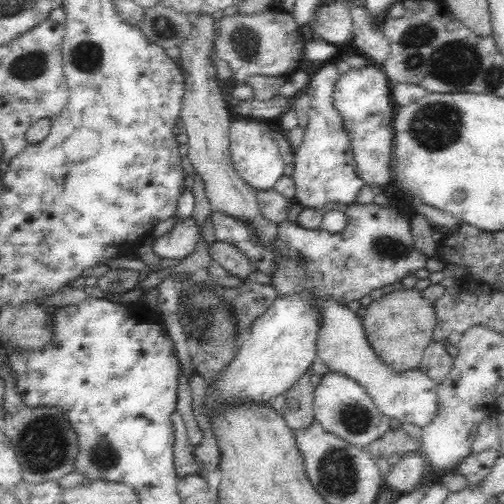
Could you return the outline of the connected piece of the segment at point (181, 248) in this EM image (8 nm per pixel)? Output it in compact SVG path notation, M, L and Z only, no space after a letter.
M188 218L183 224L174 226L172 231L154 238L152 250L168 263L188 256L197 241L198 228L192 218Z

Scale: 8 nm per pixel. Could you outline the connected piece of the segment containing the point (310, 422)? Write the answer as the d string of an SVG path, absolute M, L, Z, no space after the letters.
M312 369L282 394L269 398L270 403L282 412L294 431L304 431L315 424L312 410L314 386L309 381L310 371Z

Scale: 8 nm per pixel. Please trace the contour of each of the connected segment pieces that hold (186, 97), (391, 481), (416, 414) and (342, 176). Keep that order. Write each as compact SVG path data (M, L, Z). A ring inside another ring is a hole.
M209 12L186 14L190 27L183 39L177 42L176 48L178 48L177 68L183 68L181 73L184 79L184 94L181 95L178 116L188 136L189 160L196 172L202 176L211 210L226 211L228 214L236 215L237 218L253 220L259 226L258 233L264 239L269 239L275 233L276 225L260 219L257 211L257 191L249 188L241 180L231 163L229 128L235 116L224 99L225 94L220 86L221 81L218 79L218 66L214 62L217 55L216 20Z
M417 450L404 452L402 458L386 472L384 485L394 492L410 492L424 476L425 463Z
M325 302L324 305L326 305L326 314L324 314L324 328L320 330L320 338L318 338L317 358L328 364L330 370L342 371L342 373L352 375L352 378L358 379L368 389L368 393L372 395L376 406L384 415L397 418L402 424L414 424L418 427L428 424L435 411L434 389L437 382L418 369L408 370L404 374L393 374L388 370L383 370L379 362L377 362L375 354L365 344L360 318L354 312L350 312L346 306L329 304L329 302Z
M335 58L330 63L324 65L318 72L312 73L310 75L311 81L303 90L308 95L308 98L310 98L307 111L309 123L305 128L302 146L293 153L295 163L293 164L294 171L292 178L295 184L295 195L292 200L304 209L321 209L328 202L340 202L340 204L347 205L354 204L358 200L358 194L360 194L362 186L366 184L366 181L358 173L358 161L356 161L356 153L354 153L354 147L352 147L352 137L350 137L350 134L346 130L344 117L333 105L334 82L338 78L336 67L339 66L339 61L340 59Z

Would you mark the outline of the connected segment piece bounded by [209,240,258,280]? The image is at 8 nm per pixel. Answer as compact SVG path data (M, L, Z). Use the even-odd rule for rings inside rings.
M216 241L209 244L209 252L228 272L241 276L243 279L253 279L258 272L258 267L252 263L252 259L242 252L237 246L229 242Z

